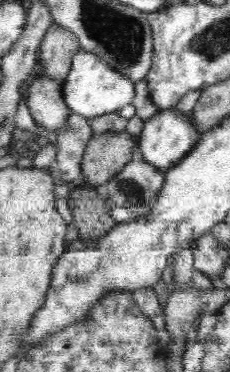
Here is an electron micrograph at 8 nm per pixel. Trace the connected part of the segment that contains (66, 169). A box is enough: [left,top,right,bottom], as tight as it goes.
[53,112,94,186]

